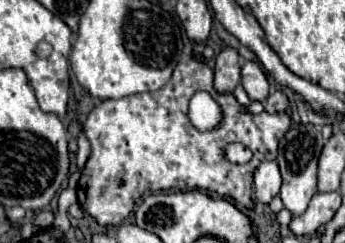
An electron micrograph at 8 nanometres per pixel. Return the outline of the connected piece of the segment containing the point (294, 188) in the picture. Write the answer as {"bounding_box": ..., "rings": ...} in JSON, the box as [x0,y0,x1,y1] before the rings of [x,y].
{"bounding_box":[278,125,324,215],"rings":[[[294,125],[288,129],[288,133],[282,137],[280,147],[278,147],[278,167],[282,173],[282,189],[280,189],[280,197],[284,207],[294,215],[302,215],[312,199],[312,195],[318,191],[316,189],[316,163],[320,157],[320,151],[324,147],[324,139],[320,135],[320,127],[314,125]]]}

